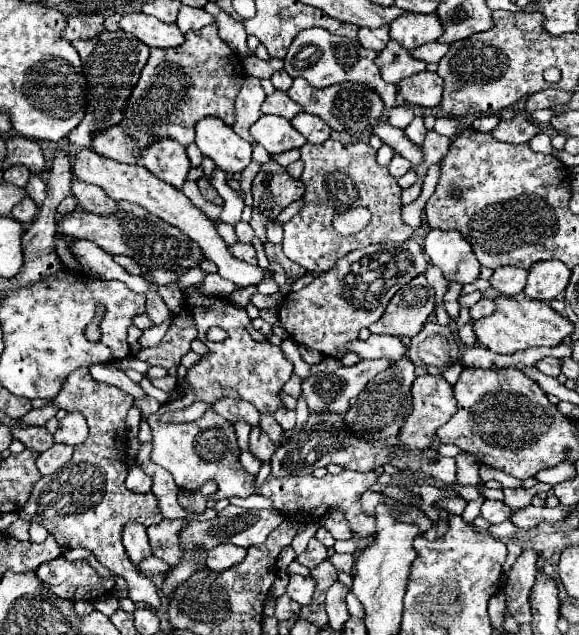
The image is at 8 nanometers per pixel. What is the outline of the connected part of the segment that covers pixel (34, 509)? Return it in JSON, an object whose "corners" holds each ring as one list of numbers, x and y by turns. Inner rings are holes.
{"corners":[[88,368,76,370,76,374,68,376,68,382,64,382,60,394,52,400,52,404,56,404,58,408,62,408,66,412,84,414,84,418,90,426,90,434,88,434,84,444,74,448,74,456,66,462,66,466,62,466,60,470,56,470,50,476,42,476,40,482,36,482,36,486,30,494,28,502,24,504,20,516,26,520,36,520,36,522,44,524,46,530,56,536,56,540,62,548,88,548,88,550,92,550,100,564,104,564,108,570,112,570,114,574,122,576,128,582,128,588,130,588,128,598,132,602,146,602,150,608,160,608,162,600,156,592,156,586,152,584,150,578,146,578,144,574,140,574,134,568,134,564,130,562,130,558,122,546,122,528,128,520,138,520,138,518,144,518,146,514,148,514,148,522,144,522,144,526,158,524,162,520,162,514,158,510,158,502,156,502,152,492,136,494,124,486,124,480,128,474,128,464,126,464,126,456,124,456,124,452,128,448,126,414,128,414,132,402,134,402,134,398,130,394,126,394,124,390,92,380,92,376,88,374]]}

